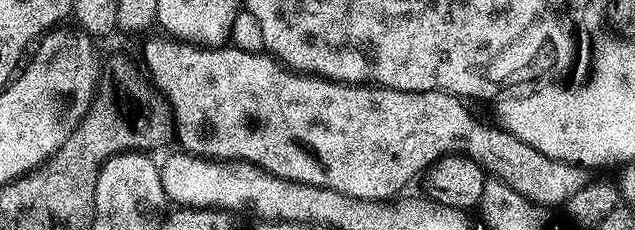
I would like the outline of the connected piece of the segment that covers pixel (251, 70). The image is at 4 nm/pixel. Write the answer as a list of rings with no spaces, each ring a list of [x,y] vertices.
[[[172,37],[161,38],[165,39],[146,41],[144,70],[172,111],[180,150],[202,159],[256,164],[265,172],[292,183],[329,188],[352,199],[374,201],[389,201],[400,196],[400,191],[421,170],[422,174],[442,155],[450,153],[468,155],[490,176],[542,205],[564,204],[591,179],[586,168],[547,157],[500,126],[487,127],[472,119],[461,104],[464,102],[446,91],[396,91],[376,85],[338,83],[336,79],[322,79],[320,75],[292,70],[260,50],[244,51],[230,45],[203,47]]]

